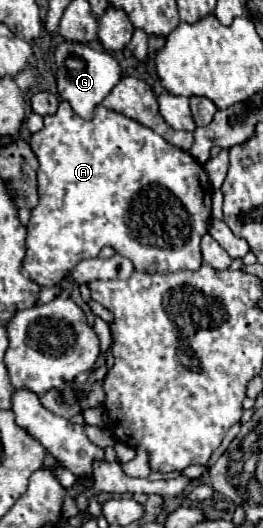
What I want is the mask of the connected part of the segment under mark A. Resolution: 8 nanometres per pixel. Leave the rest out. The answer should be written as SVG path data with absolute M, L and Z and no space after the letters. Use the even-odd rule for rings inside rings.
M59 102L59 108L53 116L45 118L45 128L37 134L33 134L31 138L31 150L37 156L39 168L37 168L37 188L39 188L39 204L31 210L31 218L27 224L27 256L23 260L23 274L27 274L33 282L37 282L39 286L55 286L59 284L65 276L71 274L71 270L85 258L95 258L99 254L99 250L103 246L111 246L117 254L129 258L135 266L135 270L139 272L177 272L177 270L199 270L201 266L201 238L209 232L209 224L211 224L211 194L213 194L213 186L203 170L203 166L199 162L195 162L191 158L189 152L171 146L169 142L165 142L159 134L155 134L153 130L147 130L145 126L141 126L139 122L117 114L113 110L107 110L105 106L97 106L95 110L95 118L93 120L83 120L79 118L71 106L67 106L67 102Z

